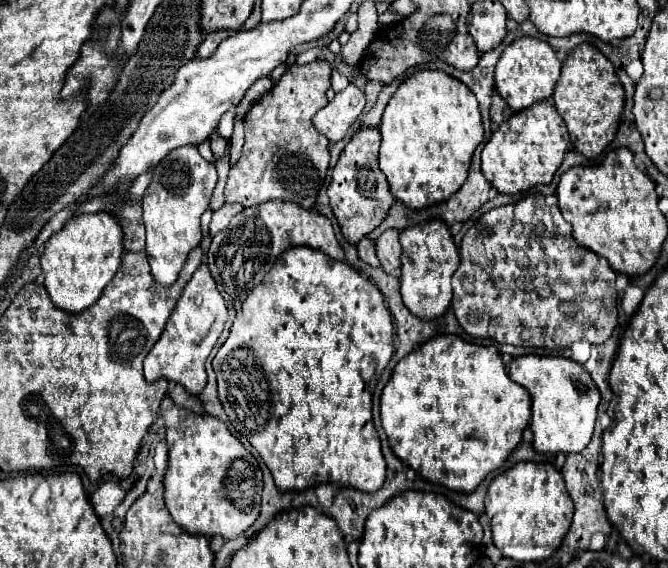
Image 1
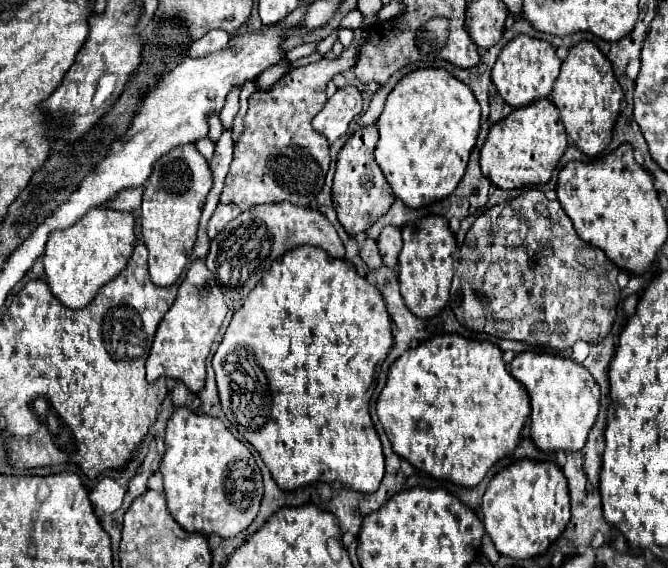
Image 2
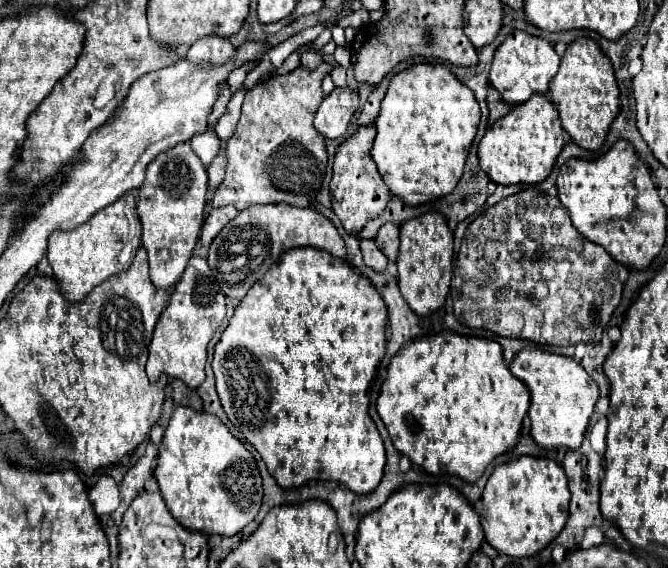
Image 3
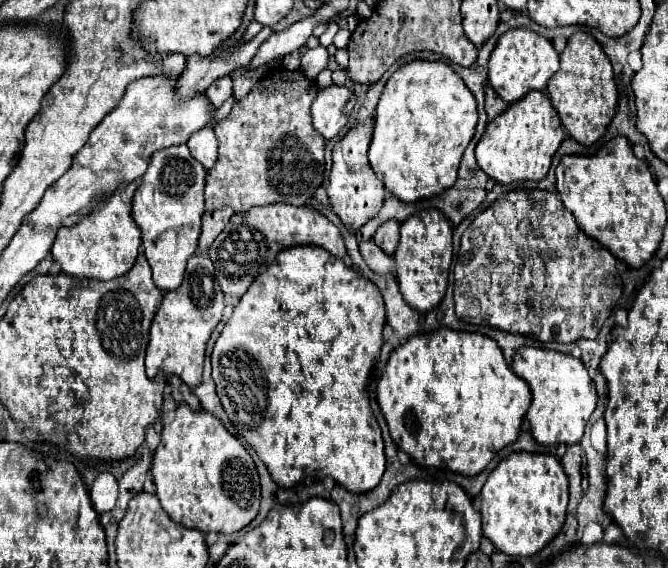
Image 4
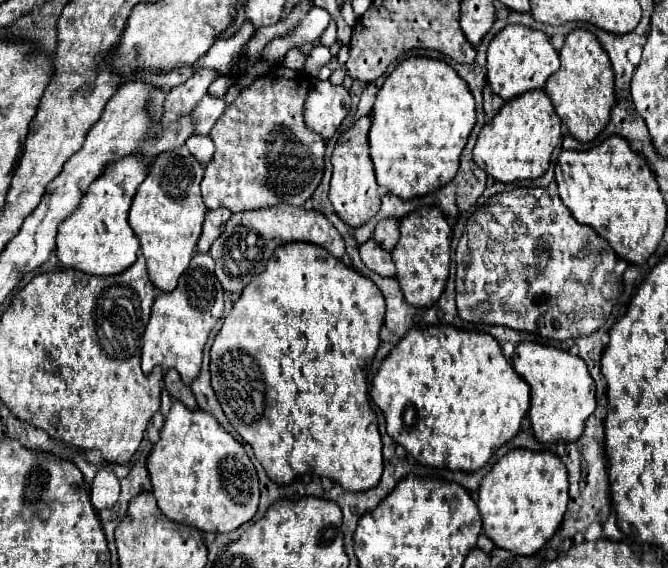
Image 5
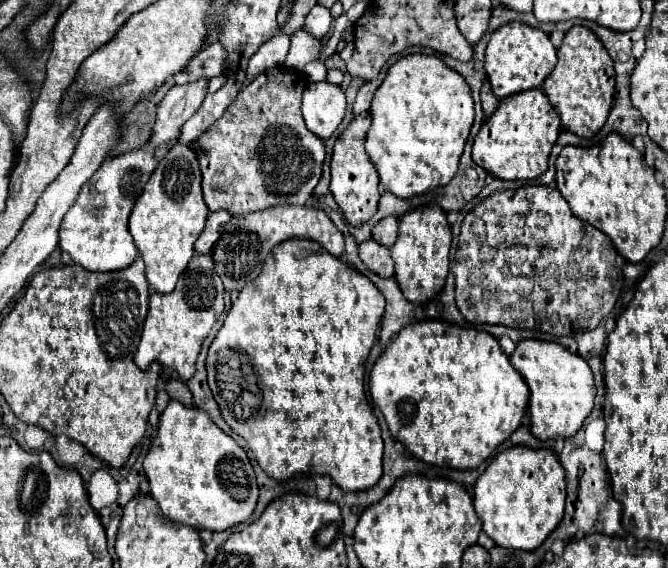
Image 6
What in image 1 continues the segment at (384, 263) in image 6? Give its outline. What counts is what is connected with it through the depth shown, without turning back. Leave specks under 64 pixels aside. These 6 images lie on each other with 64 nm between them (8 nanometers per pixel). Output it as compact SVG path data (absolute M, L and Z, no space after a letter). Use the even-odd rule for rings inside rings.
M362 238L362 240L358 242L358 256L360 256L366 264L370 264L370 266L380 266L380 260L378 260L376 248L374 248L374 242L372 242L370 238Z

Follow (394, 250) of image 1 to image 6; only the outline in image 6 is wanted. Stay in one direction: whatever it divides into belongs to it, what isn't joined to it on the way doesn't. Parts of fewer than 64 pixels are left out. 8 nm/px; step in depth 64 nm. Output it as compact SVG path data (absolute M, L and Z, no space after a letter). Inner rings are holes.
M388 216L384 220L380 220L378 224L374 224L372 228L372 238L382 244L382 246L392 246L398 238L398 218L394 216Z

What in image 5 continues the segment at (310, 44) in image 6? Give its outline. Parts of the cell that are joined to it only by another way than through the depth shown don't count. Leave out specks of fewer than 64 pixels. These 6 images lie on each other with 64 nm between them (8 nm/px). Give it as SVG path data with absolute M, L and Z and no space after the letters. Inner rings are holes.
M294 46L294 48L290 48L290 50L288 50L288 54L284 56L282 64L284 64L286 68L300 70L300 64L304 64L304 60L306 60L306 54L304 54L302 46Z

